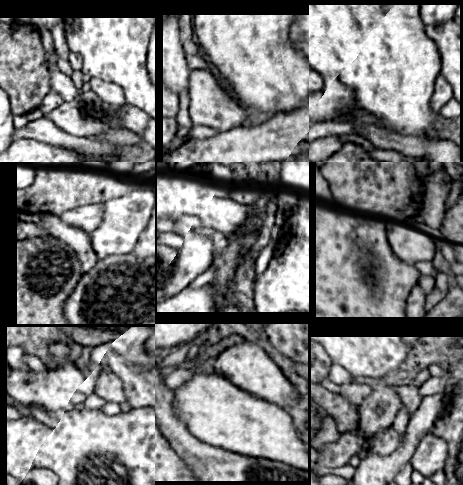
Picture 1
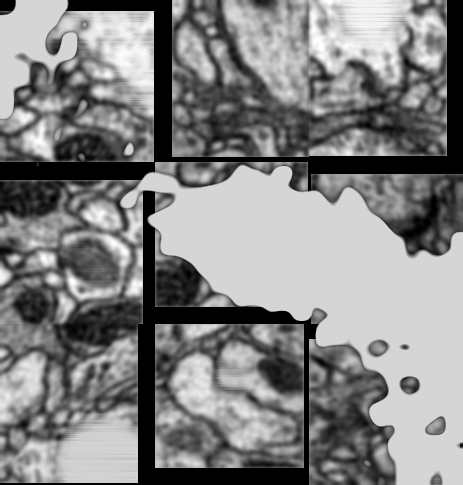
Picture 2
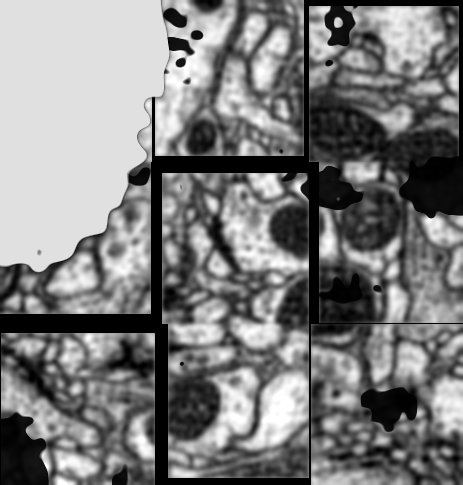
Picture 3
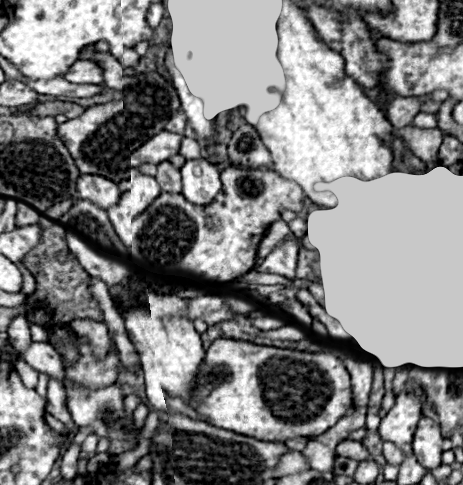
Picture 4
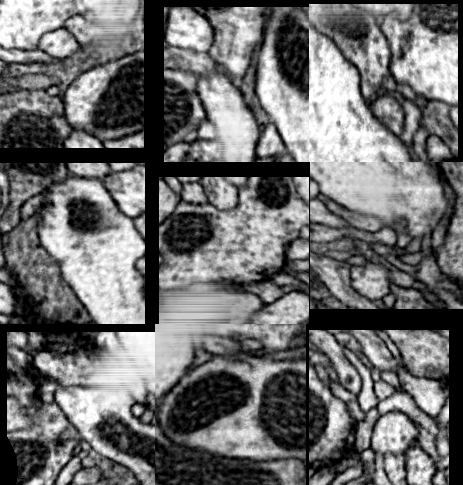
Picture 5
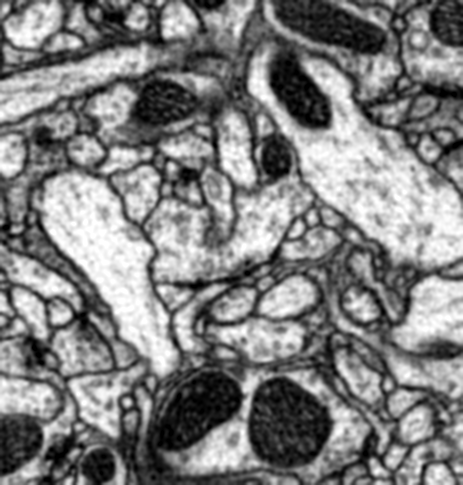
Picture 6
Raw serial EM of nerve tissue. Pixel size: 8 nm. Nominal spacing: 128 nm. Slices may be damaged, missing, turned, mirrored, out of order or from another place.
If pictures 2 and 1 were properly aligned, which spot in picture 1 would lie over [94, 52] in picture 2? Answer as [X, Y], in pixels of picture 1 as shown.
[98, 71]

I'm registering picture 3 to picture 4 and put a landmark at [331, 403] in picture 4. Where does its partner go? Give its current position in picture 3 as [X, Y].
[139, 439]

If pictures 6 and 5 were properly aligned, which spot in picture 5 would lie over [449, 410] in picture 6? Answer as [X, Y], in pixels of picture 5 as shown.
[435, 406]

